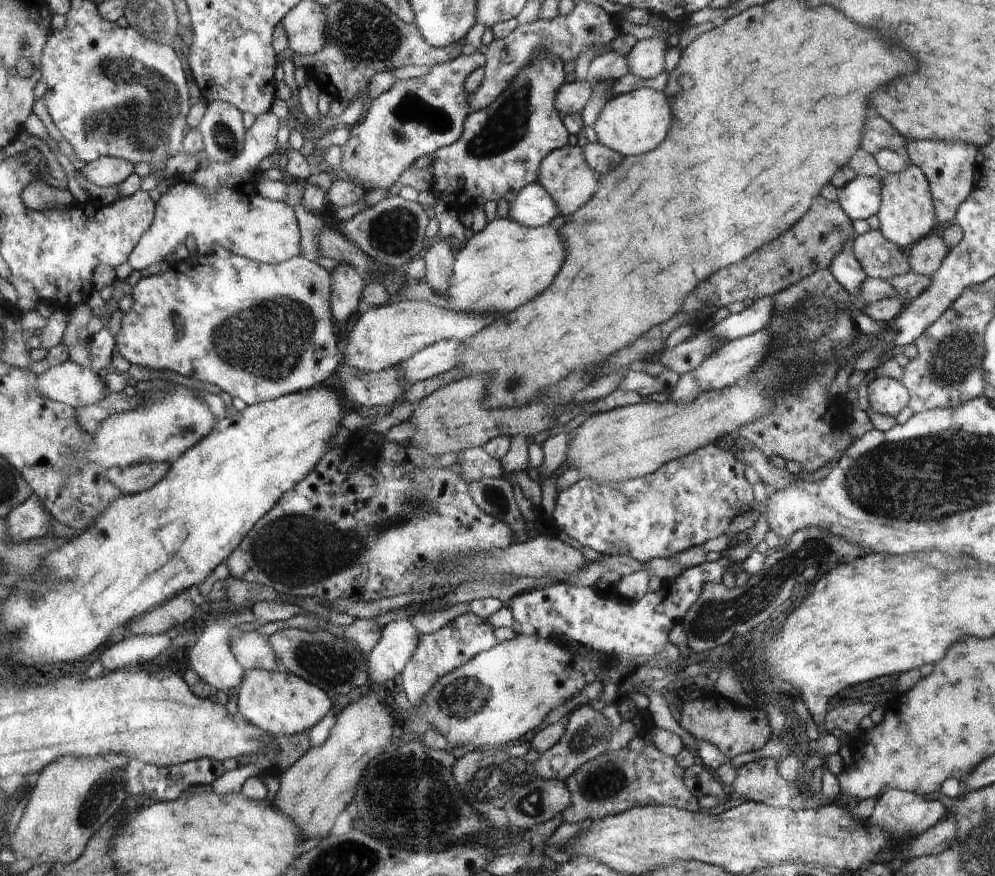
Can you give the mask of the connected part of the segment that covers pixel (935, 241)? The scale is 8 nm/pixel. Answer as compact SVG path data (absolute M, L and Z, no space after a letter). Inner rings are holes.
M933 235L922 238L909 249L911 272L932 277L947 258L948 247L941 236Z

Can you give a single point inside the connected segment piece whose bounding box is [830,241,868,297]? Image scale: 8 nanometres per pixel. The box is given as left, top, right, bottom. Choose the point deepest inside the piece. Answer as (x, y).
(847, 270)

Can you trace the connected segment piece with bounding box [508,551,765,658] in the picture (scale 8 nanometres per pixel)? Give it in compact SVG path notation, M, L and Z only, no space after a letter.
M754 551L739 568L728 569L730 562L726 557L716 562L701 563L685 569L672 580L668 590L660 588L656 593L647 593L633 604L620 602L615 595L603 597L595 587L558 582L543 590L518 593L511 598L508 608L514 615L515 622L540 637L547 638L550 633L562 634L574 644L582 644L591 652L616 657L655 656L654 654L666 653L670 630L685 617L705 583L721 583L726 570L733 570L733 574L738 569L746 571L749 576L757 574L764 562L765 555Z

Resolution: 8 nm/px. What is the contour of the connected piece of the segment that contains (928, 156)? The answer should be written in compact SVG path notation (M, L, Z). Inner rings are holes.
M907 140L904 154L908 160L923 171L930 180L931 194L934 196L936 220L941 225L953 223L959 206L970 196L974 186L975 159L979 155L979 148L963 141L940 140Z

